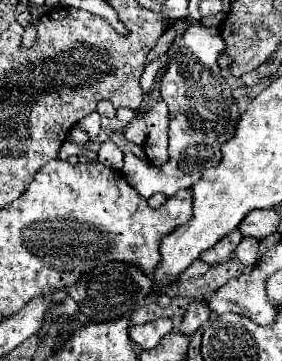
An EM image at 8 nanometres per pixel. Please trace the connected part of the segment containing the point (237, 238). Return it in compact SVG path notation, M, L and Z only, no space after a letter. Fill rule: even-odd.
M237 229L237 231L233 231L231 235L223 237L223 239L221 239L215 247L211 247L211 249L203 251L201 259L203 259L205 263L209 263L209 265L215 265L215 263L225 263L227 259L231 259L231 255L233 255L235 247L241 243L241 239L243 239L243 235L241 235L241 231Z

